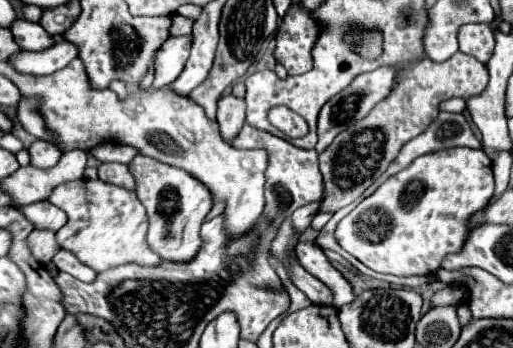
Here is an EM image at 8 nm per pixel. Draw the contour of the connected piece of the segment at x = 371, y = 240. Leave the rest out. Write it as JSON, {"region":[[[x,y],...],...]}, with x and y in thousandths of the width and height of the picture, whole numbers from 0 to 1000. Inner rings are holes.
{"region":[[[877,425],[811,454],[795,483],[756,511],[725,563],[710,569],[655,649],[659,701],[717,770],[768,793],[838,793],[850,787],[865,736],[893,730],[916,672],[916,621],[951,592],[963,557],[959,466],[940,431]]]}

